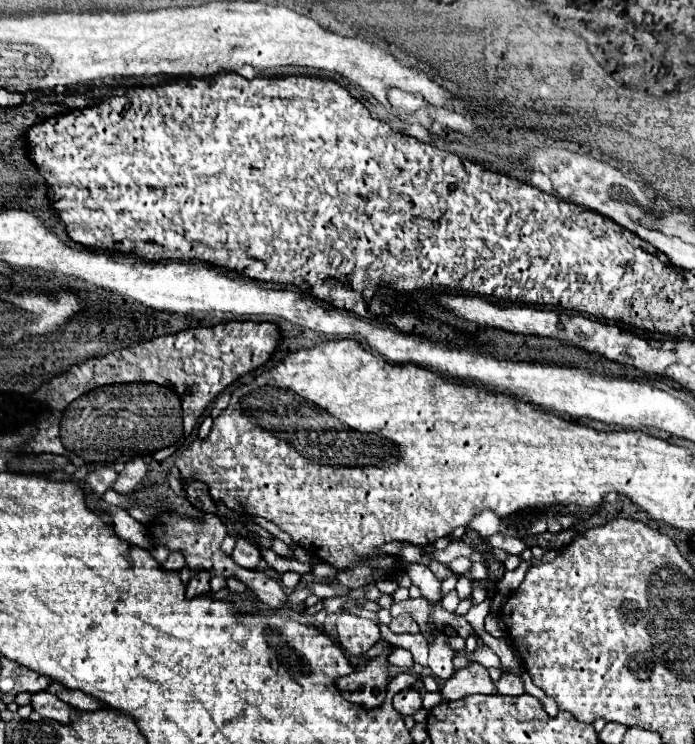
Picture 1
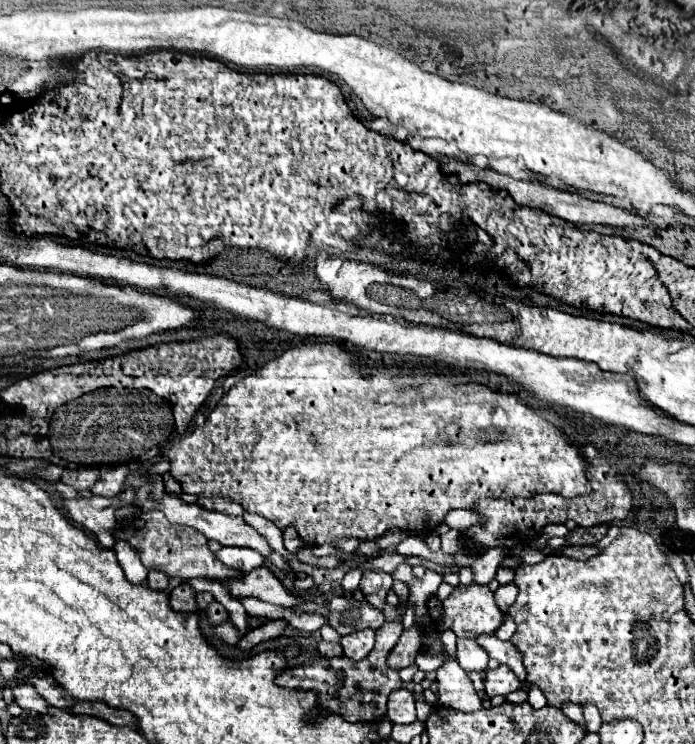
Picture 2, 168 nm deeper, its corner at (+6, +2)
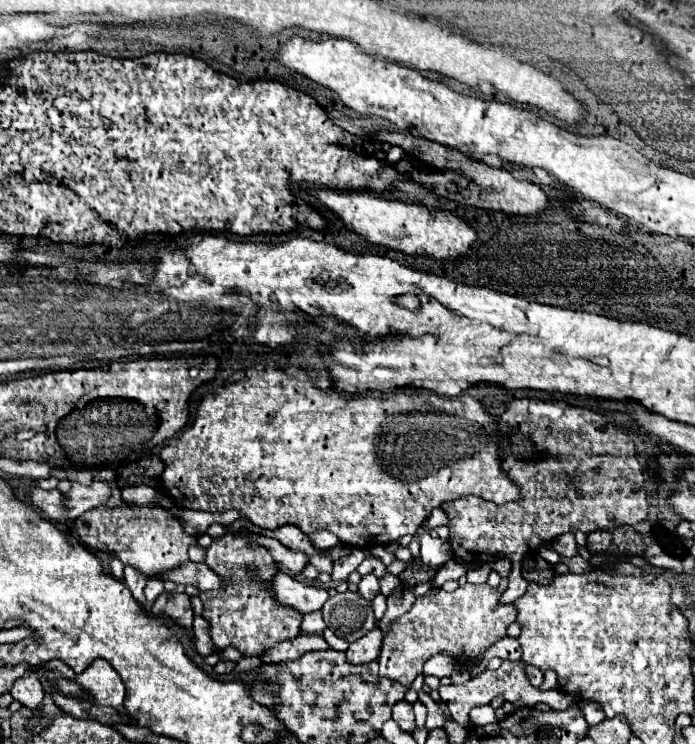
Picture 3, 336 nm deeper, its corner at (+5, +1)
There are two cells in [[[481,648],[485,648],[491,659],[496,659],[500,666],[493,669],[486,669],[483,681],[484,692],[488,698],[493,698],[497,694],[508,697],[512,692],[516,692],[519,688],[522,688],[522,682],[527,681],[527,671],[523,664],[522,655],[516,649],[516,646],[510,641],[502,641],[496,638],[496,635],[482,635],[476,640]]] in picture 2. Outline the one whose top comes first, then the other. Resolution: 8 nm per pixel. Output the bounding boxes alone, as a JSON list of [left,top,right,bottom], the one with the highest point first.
[[476,635,527,681],[484,664,522,698]]

